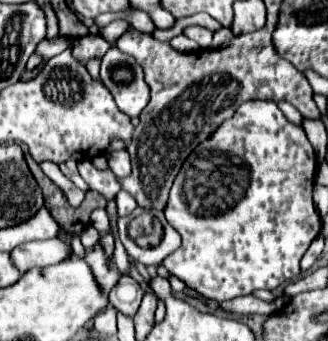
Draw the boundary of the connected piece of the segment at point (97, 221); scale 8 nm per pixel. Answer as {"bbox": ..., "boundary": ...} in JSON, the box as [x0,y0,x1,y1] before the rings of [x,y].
{"bbox":[92,210,108,232],"boundary":[[[94,210],[92,212],[92,226],[98,230],[98,232],[108,232],[108,214],[106,214],[106,210]]]}

